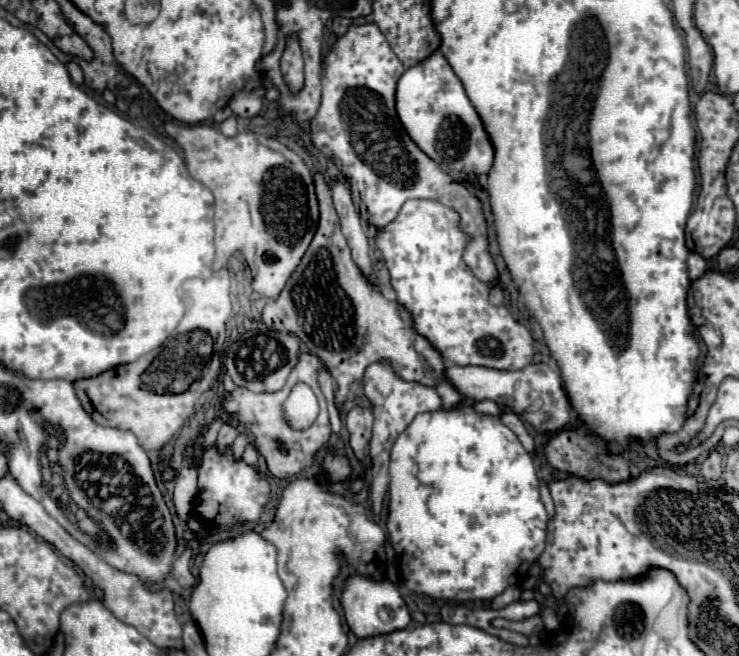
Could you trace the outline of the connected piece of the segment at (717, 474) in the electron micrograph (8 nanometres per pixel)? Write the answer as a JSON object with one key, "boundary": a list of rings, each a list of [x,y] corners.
{"boundary":[[[710,451],[706,461],[700,467],[700,473],[704,479],[720,479],[722,477],[722,455],[720,451]]]}

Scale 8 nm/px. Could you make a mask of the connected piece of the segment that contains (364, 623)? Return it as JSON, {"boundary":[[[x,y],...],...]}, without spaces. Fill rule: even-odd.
{"boundary":[[[350,577],[346,581],[346,589],[342,593],[342,607],[346,611],[346,623],[356,637],[372,637],[382,633],[392,633],[398,629],[406,629],[410,623],[410,613],[406,609],[404,599],[400,597],[396,585],[388,579],[372,581],[366,577]]]}

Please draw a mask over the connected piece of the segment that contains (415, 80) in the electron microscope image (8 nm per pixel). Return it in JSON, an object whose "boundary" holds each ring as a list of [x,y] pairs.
{"boundary":[[[440,51],[402,73],[396,85],[396,113],[410,139],[440,167],[450,173],[474,175],[486,175],[490,171],[494,147],[460,79]]]}

